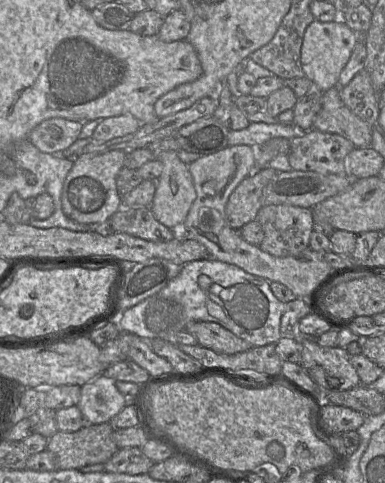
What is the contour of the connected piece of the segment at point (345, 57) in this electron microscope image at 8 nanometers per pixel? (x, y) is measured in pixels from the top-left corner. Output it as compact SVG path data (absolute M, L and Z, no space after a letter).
M340 18L331 22L314 20L306 29L302 41L300 60L305 76L322 92L338 86L341 71L347 64L358 36Z

